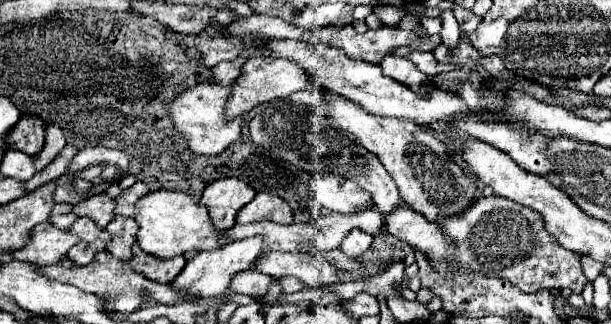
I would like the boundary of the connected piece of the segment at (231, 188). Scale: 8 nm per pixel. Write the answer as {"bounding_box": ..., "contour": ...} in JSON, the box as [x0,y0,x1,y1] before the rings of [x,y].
{"bounding_box":[200,178,256,230],"contour":[[[224,178],[208,184],[202,192],[200,204],[206,206],[212,226],[216,230],[230,230],[240,208],[244,208],[256,192],[238,178]]]}

